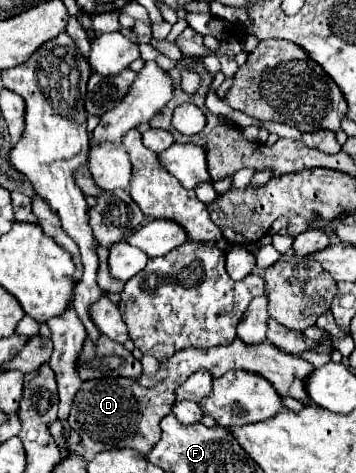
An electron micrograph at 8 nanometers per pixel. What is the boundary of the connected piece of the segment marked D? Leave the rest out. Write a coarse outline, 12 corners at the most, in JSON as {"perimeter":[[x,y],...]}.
{"perimeter":[[270,341],[188,347],[154,375],[84,381],[68,425],[90,455],[160,439],[192,373],[230,369],[300,399],[314,369]]}

